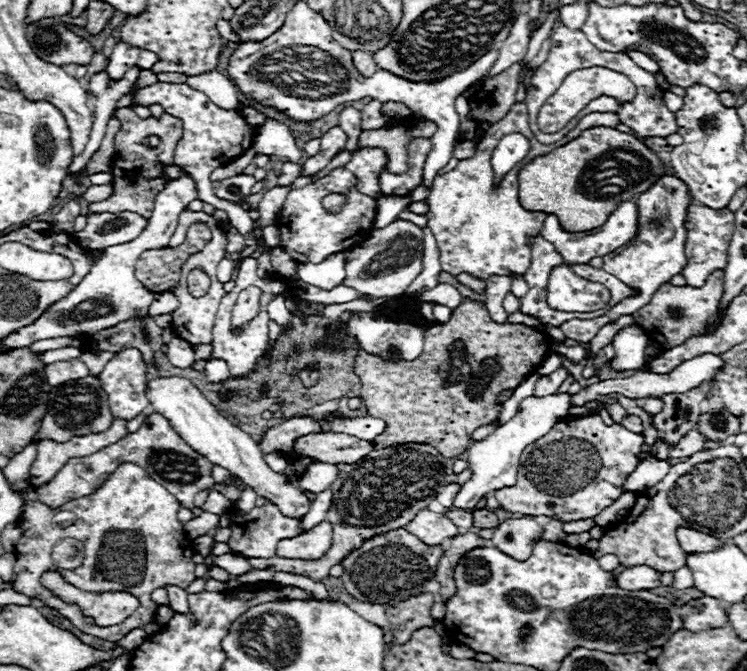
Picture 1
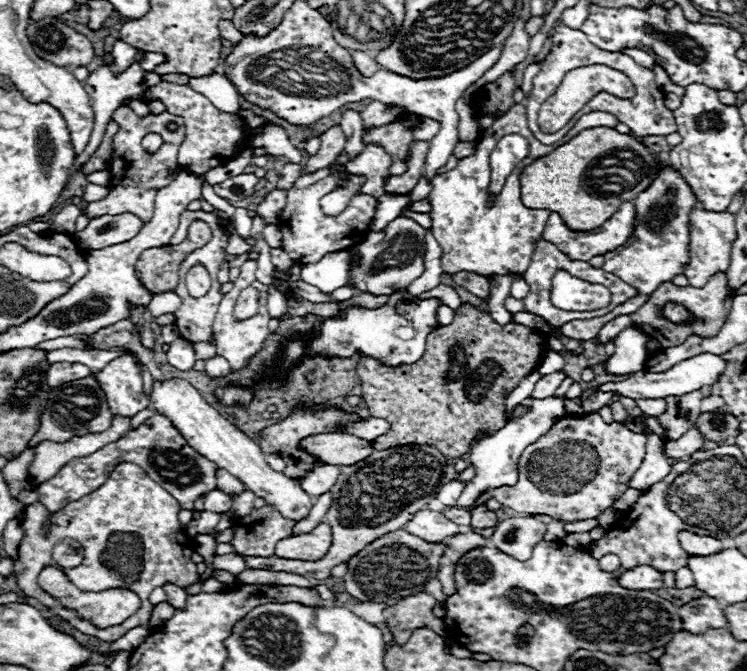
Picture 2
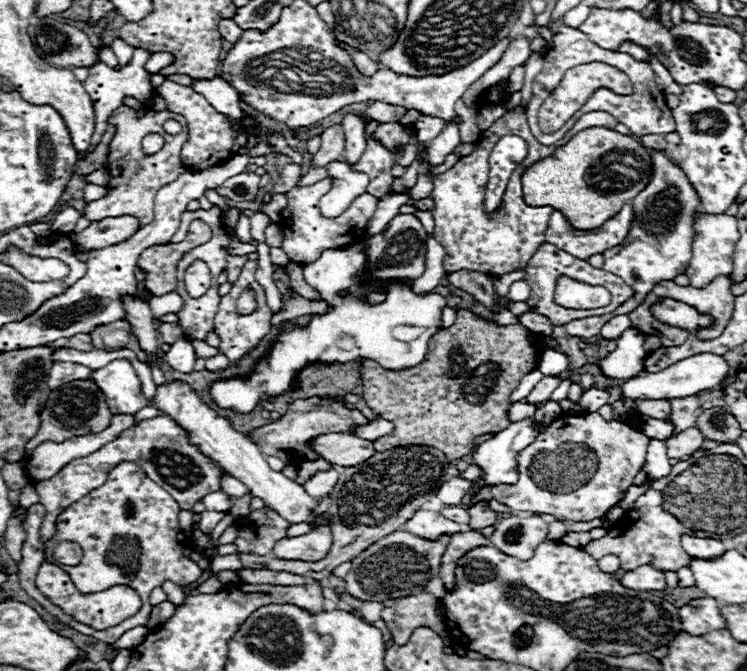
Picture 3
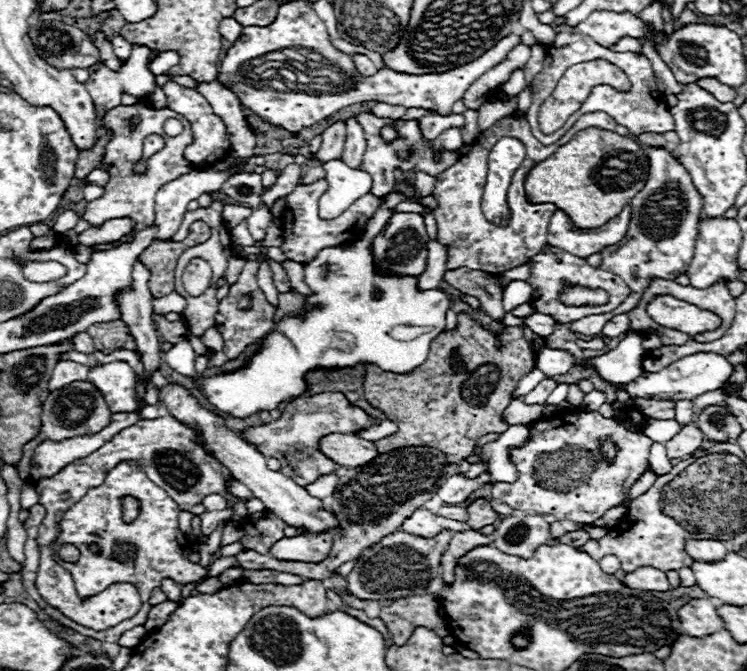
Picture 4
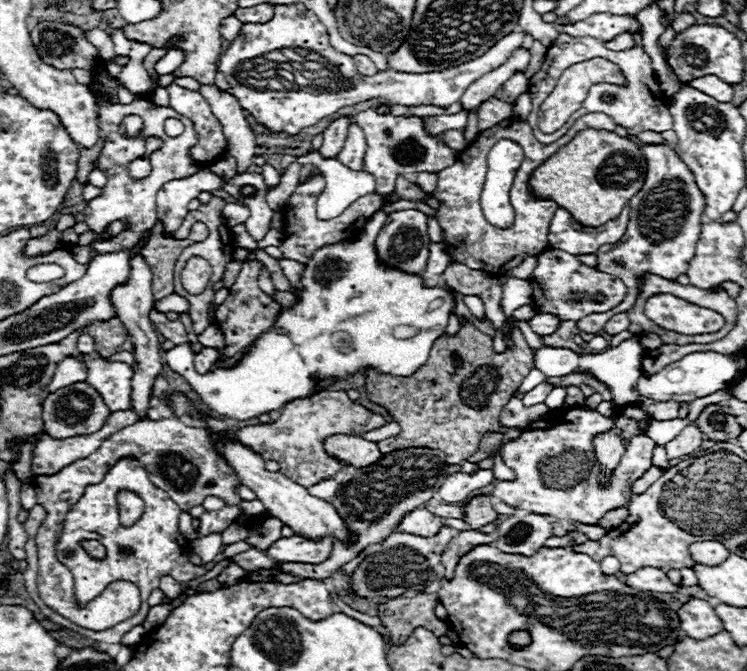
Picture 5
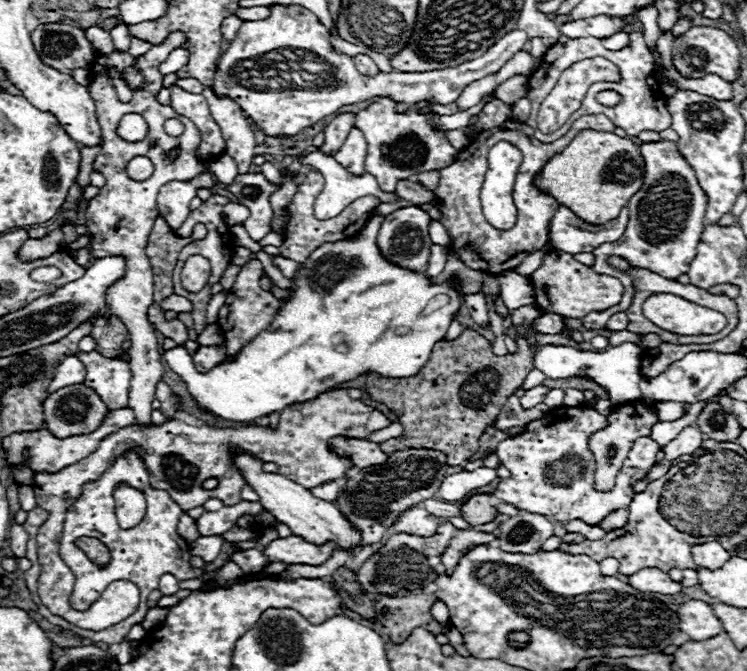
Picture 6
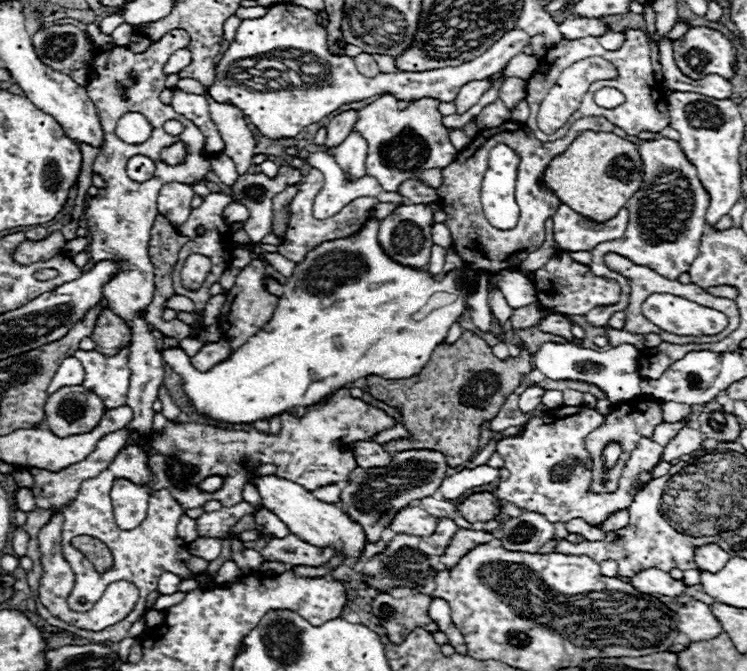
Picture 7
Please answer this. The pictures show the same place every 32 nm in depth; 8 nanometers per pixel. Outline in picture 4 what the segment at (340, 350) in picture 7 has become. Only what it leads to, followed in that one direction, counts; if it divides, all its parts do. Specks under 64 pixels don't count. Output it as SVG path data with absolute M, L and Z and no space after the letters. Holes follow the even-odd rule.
M397 192L386 195L372 220L368 220L360 240L342 244L340 248L326 248L318 252L316 260L304 266L304 282L314 292L306 302L310 306L322 304L324 308L310 310L304 322L300 318L280 320L274 332L264 338L262 350L244 370L206 378L202 392L216 410L238 418L252 416L260 410L270 412L282 400L304 392L304 374L312 368L346 368L372 362L386 372L400 374L426 360L430 340L444 330L444 312L450 308L448 296L440 290L418 292L416 278L376 274L368 248L368 240L384 230L386 222L396 212L396 205L404 200L406 196ZM372 294L382 294L382 300L374 300ZM400 324L418 326L424 328L424 332L414 340L402 342L392 338L392 328ZM188 340L178 342L168 352L164 352L164 362L170 368L174 368L176 372L186 374L186 376L194 376L196 374L196 370L194 370L194 358L196 358L196 354L194 354L194 350L192 350L192 346L190 346Z

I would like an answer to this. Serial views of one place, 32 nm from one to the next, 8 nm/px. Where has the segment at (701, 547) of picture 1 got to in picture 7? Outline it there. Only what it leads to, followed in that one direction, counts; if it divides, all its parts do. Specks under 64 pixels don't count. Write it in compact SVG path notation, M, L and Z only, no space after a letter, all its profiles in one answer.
M704 544L694 550L694 560L698 568L706 568L708 572L718 572L720 568L724 568L730 556L718 544Z

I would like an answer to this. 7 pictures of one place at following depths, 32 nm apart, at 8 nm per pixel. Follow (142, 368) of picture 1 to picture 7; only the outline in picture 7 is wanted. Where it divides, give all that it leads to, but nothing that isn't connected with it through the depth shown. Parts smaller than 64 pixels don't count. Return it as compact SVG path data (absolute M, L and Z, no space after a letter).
M78 350L74 354L86 368L84 388L96 392L108 410L124 406L130 382L128 368L128 350L122 350L116 356L104 356L96 350Z

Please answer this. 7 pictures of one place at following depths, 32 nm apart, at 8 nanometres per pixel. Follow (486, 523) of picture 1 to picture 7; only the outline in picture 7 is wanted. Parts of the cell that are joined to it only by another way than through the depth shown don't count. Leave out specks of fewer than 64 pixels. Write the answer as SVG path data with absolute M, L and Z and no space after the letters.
M482 492L482 494L472 494L466 500L462 500L458 504L462 518L466 518L468 522L488 522L494 520L500 514L498 504L494 502L494 496L490 492Z

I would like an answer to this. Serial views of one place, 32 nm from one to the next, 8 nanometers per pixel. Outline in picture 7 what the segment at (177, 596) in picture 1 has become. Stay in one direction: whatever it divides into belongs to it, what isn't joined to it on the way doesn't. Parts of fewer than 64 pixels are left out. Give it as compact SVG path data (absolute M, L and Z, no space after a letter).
M164 574L164 576L160 576L160 580L158 580L158 592L160 594L174 594L174 592L178 592L178 584L180 584L180 578L176 578L176 574Z

